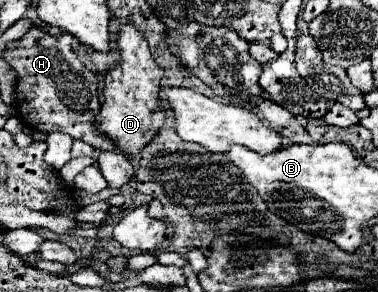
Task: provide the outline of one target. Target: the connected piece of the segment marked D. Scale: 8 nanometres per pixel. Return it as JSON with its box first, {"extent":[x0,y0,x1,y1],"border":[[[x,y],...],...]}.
{"extent":[96,22,164,156],"border":[[[130,22],[120,26],[116,44],[120,52],[120,62],[104,74],[104,104],[98,114],[96,128],[116,140],[126,156],[134,156],[142,150],[144,144],[152,140],[160,124],[164,124],[164,112],[158,106],[160,78],[164,76],[164,72],[154,62],[144,34],[136,30]]]}

